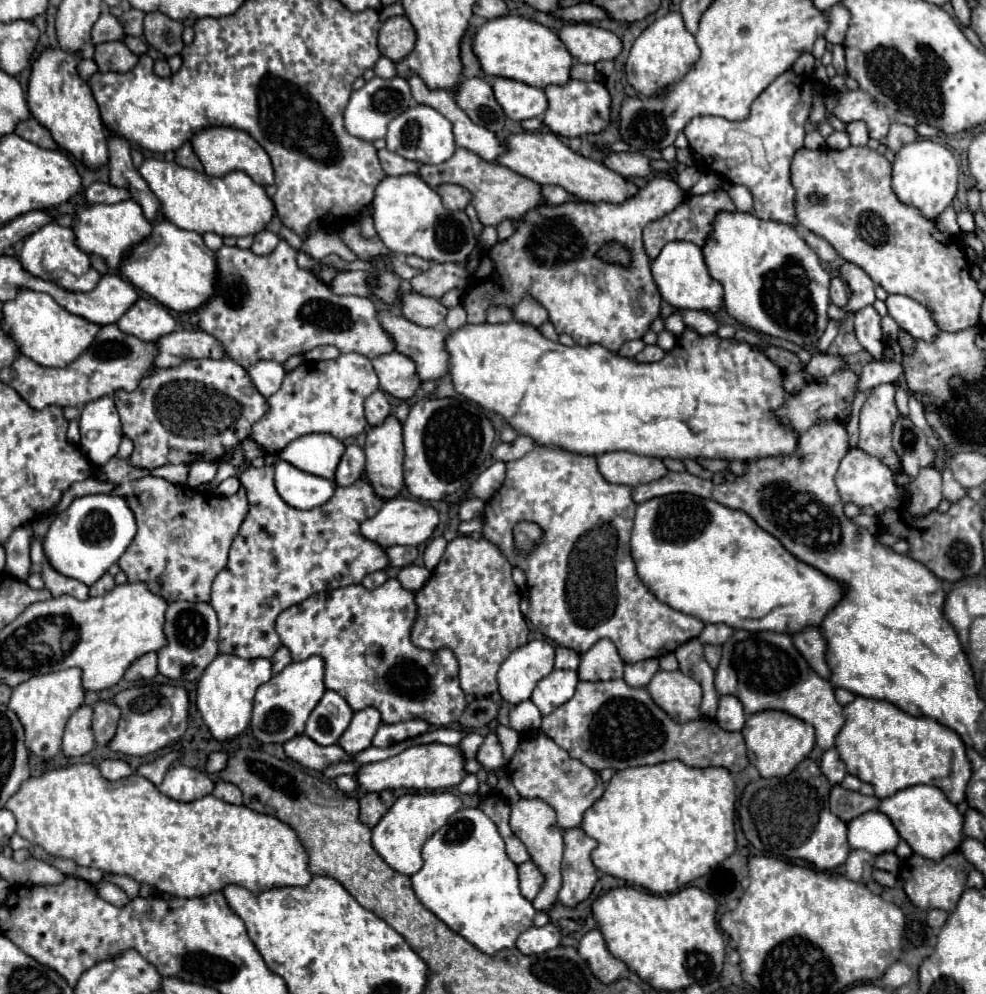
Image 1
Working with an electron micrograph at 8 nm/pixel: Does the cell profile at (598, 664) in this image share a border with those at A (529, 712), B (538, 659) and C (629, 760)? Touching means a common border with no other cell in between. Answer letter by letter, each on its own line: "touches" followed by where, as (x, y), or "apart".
A: apart
B: apart
C: touches (601, 680)

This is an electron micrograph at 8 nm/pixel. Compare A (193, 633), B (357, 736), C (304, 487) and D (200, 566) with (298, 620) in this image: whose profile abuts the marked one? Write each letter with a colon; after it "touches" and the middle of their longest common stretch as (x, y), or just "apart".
A: apart
B: touches (374, 708)
C: apart
D: apart

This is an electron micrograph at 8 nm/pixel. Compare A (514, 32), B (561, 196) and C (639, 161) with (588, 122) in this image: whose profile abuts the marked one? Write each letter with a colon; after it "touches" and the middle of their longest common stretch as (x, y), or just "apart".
A: touches (557, 84)
B: apart
C: apart

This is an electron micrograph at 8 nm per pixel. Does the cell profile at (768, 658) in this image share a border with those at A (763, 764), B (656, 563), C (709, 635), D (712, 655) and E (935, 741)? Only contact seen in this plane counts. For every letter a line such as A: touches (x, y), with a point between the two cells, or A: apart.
A: touches (792, 716)
B: touches (763, 630)
C: touches (729, 638)
D: touches (720, 658)
E: touches (842, 725)

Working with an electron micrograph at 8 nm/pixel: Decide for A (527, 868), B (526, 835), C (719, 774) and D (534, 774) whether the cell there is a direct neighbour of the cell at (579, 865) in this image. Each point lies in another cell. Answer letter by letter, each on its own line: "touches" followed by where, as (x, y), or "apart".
A: apart
B: touches (560, 865)
C: touches (592, 849)
D: touches (572, 827)

